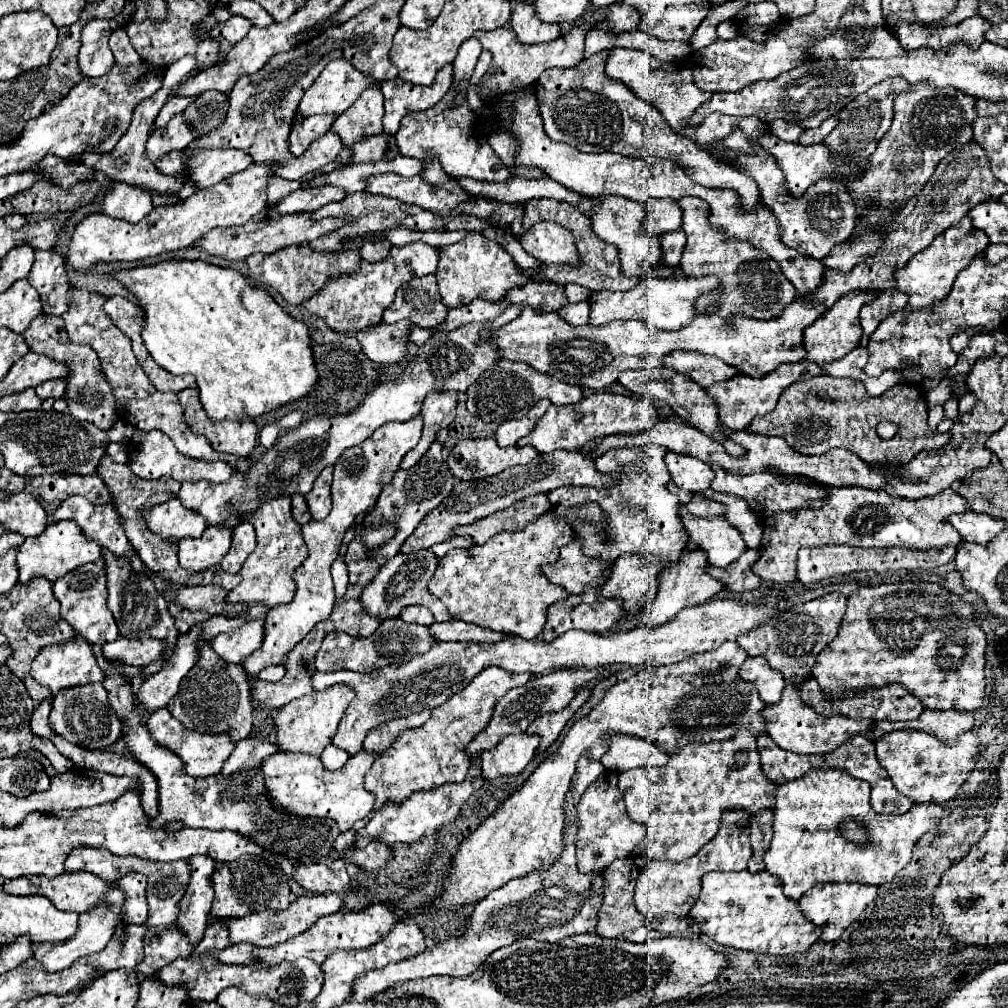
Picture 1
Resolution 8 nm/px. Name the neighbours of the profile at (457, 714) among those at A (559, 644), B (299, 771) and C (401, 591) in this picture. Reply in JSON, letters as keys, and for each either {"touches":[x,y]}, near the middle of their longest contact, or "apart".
{"A":{"touches":[479,674]},"B":{"touches":[365,788]},"C":"apart"}

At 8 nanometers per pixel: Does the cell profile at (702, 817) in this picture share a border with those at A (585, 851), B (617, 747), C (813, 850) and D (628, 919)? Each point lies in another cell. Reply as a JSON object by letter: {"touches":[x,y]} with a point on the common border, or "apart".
{"A":{"touches":[628,814]},"B":{"touches":[645,765]},"C":{"touches":[774,798]},"D":{"touches":[634,862]}}

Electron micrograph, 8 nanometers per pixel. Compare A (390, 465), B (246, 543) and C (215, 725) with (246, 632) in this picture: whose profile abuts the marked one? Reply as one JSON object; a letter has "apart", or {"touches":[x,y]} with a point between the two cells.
{"A":{"touches":[260,645]},"B":"apart","C":{"touches":[222,658]}}

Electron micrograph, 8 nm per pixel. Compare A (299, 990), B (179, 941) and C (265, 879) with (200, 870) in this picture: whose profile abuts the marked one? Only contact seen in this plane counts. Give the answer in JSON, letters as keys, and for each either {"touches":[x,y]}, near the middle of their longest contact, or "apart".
{"A":{"touches":[203,935]},"B":{"touches":[185,933]},"C":{"touches":[212,889]}}

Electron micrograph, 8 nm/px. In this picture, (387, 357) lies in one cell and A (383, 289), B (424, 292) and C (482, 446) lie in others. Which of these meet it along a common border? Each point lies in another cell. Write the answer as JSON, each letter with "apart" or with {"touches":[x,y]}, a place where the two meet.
{"A":{"touches":[368,326]},"B":{"touches":[398,321]},"C":"apart"}

